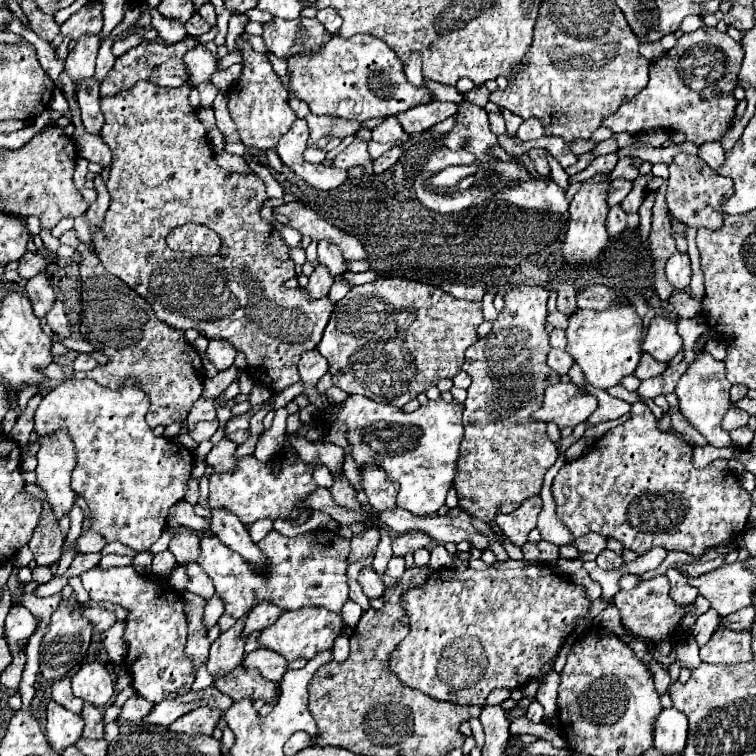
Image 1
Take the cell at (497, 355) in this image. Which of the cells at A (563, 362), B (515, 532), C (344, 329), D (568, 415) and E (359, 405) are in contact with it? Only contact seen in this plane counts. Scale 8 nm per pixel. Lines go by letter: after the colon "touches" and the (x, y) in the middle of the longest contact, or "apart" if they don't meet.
A: touches (549, 366)
B: touches (515, 509)
C: touches (465, 352)
D: touches (541, 404)
E: touches (459, 444)

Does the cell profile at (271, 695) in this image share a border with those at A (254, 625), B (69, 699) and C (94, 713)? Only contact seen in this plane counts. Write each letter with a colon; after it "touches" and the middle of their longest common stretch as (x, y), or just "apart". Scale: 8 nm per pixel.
A: apart
B: apart
C: apart

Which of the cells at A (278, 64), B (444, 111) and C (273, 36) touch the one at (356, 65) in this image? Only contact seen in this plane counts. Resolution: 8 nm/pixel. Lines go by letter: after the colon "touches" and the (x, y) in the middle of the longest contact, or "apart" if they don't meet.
A: touches (288, 75)
B: touches (413, 107)
C: touches (310, 52)

